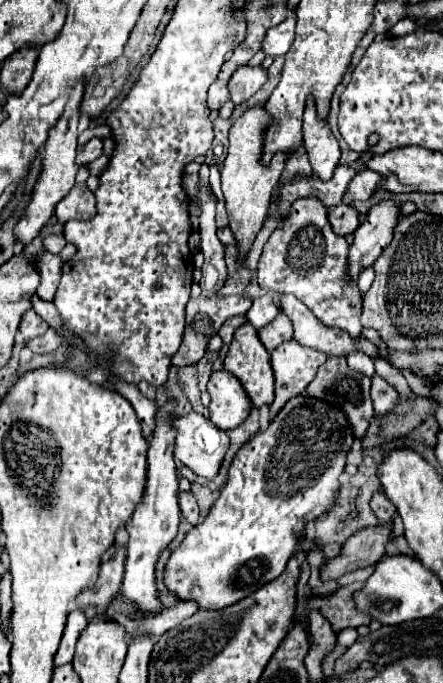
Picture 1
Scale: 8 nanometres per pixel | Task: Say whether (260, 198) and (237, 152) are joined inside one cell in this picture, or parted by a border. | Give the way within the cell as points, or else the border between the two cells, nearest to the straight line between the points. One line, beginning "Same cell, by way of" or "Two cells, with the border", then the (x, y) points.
Same cell, by way of (251, 196), (243, 160)

